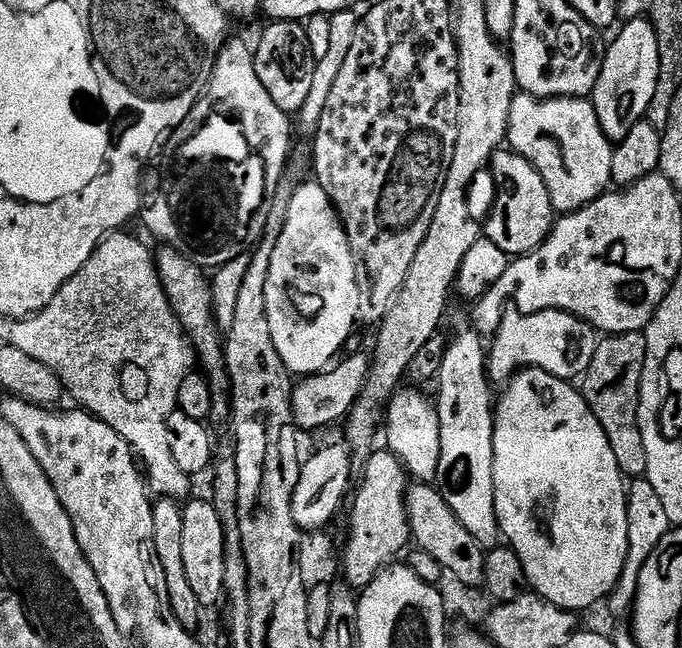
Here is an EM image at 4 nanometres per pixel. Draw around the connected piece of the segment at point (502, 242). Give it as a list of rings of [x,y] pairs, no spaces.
[[[501,150],[492,156],[490,173],[496,183],[496,201],[492,204],[492,217],[486,224],[486,236],[509,258],[528,256],[538,250],[551,235],[558,213],[550,202],[550,190],[542,182],[542,174],[526,162],[518,153]]]

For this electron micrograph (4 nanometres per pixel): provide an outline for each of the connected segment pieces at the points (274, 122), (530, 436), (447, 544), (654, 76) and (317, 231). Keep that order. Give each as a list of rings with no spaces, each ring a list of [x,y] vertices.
[[[234,40],[225,47],[216,63],[212,83],[208,86],[207,94],[214,94],[216,100],[221,100],[220,104],[234,112],[238,112],[238,110],[234,110],[234,106],[240,104],[240,108],[242,108],[240,112],[246,114],[246,104],[248,104],[248,114],[246,114],[248,118],[270,118],[270,150],[266,150],[267,164],[270,164],[270,176],[282,180],[285,177],[284,167],[288,164],[288,151],[292,148],[292,126],[294,130],[294,124],[293,121],[292,124],[288,121],[291,120],[289,113],[283,112],[278,106],[274,106],[274,98],[270,98],[270,94],[266,94],[266,86],[262,86],[262,78],[258,78],[256,73],[256,62],[251,47],[247,48],[240,40],[236,42]]]
[[[525,368],[516,373],[503,389],[504,397],[499,397],[494,408],[496,425],[494,426],[494,506],[498,514],[501,537],[507,547],[512,548],[522,562],[522,570],[526,570],[529,589],[535,595],[541,596],[546,602],[564,608],[567,612],[583,613],[583,608],[592,608],[596,603],[607,601],[616,584],[622,578],[622,570],[626,566],[626,554],[630,546],[628,533],[628,494],[626,477],[620,472],[618,461],[614,458],[610,440],[606,438],[606,430],[600,420],[590,410],[584,401],[584,393],[579,387],[569,381],[560,380],[554,374],[543,372],[537,368]]]
[[[418,482],[409,487],[406,498],[408,521],[415,545],[430,554],[435,562],[440,563],[444,570],[453,573],[466,586],[483,589],[486,574],[485,549],[481,548],[474,534],[470,534],[470,530],[466,530],[462,522],[458,522],[458,514],[454,514],[454,510],[446,506],[446,498],[442,498],[439,487]]]
[[[647,18],[629,20],[623,25],[625,28],[616,36],[612,45],[607,45],[604,52],[604,65],[598,74],[598,82],[591,94],[591,102],[598,114],[598,122],[606,134],[606,138],[618,142],[638,126],[638,122],[648,115],[648,107],[656,93],[658,86],[658,70],[660,69],[660,51],[658,50],[658,38],[656,28]]]
[[[309,182],[288,205],[288,217],[276,244],[268,275],[267,314],[270,318],[270,334],[282,362],[289,372],[303,378],[325,371],[341,355],[340,347],[351,338],[352,327],[358,324],[358,278],[356,259],[350,250],[348,235],[326,190],[322,190],[318,183]]]

